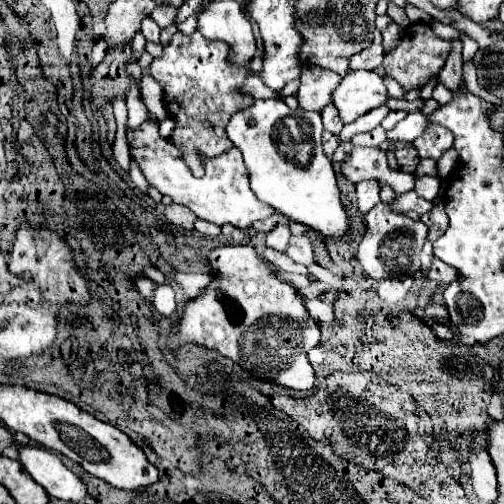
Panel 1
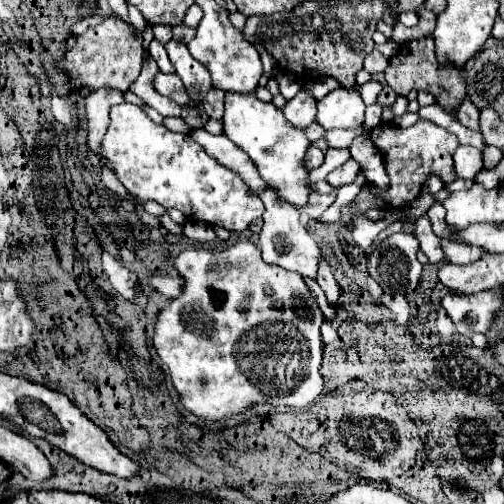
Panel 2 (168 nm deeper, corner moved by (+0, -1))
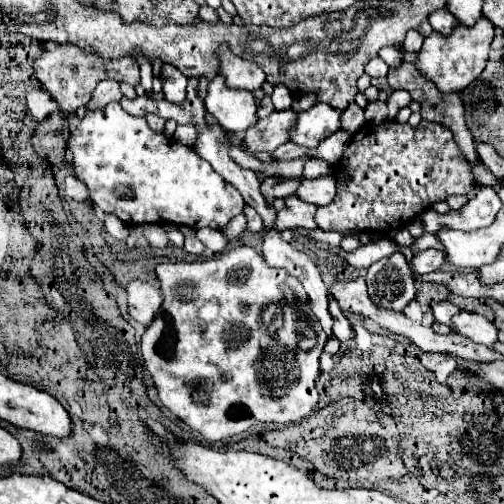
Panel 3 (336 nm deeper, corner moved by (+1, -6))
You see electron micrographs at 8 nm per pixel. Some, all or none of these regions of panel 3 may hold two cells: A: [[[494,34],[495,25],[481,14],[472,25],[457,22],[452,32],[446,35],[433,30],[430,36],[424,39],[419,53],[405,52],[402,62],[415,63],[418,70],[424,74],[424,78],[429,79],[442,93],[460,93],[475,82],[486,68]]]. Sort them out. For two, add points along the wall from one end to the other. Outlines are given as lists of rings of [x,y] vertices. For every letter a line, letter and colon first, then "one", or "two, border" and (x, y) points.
A: one

